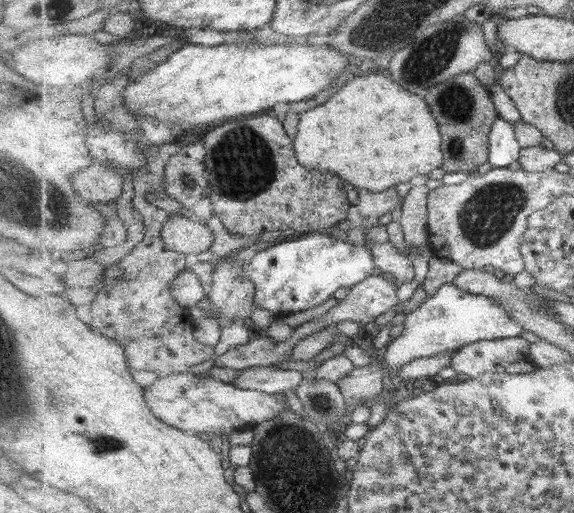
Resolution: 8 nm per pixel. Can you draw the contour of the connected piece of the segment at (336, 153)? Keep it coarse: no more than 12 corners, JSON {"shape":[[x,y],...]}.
{"shape":[[352,75],[299,115],[299,163],[383,193],[444,165],[425,99]]}

